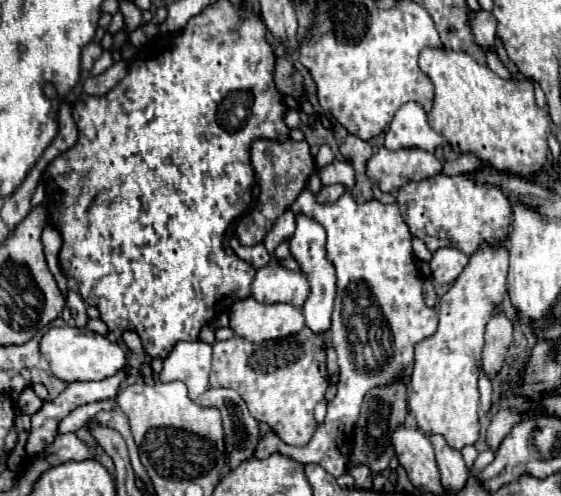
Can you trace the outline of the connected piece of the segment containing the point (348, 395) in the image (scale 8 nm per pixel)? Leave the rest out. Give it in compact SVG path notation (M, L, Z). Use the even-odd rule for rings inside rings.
M306 188L290 210L312 218L328 230L326 250L338 276L330 344L338 354L340 382L334 400L328 402L324 422L316 426L308 444L290 446L270 430L260 436L254 456L268 458L268 454L274 452L288 454L300 464L320 464L338 478L348 470L362 398L376 386L410 382L406 368L414 362L414 346L420 338L428 338L428 334L436 332L438 314L434 308L426 308L424 304L422 276L412 258L412 236L396 202L380 204L378 200L370 200L358 204L346 192L336 204L320 204ZM384 318L388 324L384 324Z

